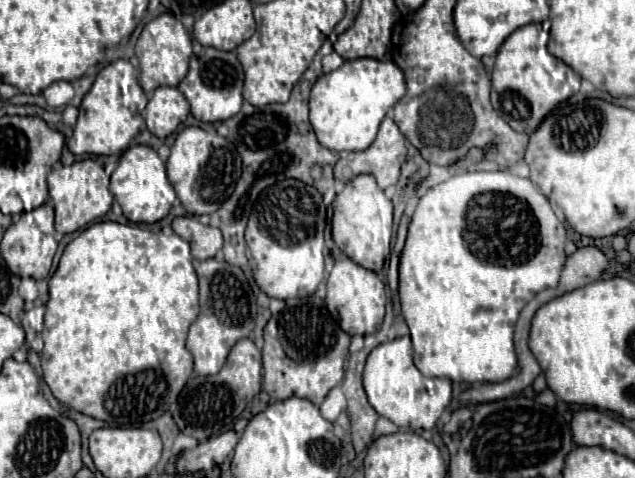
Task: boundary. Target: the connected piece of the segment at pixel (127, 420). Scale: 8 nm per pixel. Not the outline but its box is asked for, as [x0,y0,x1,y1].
[40,221,198,428]

